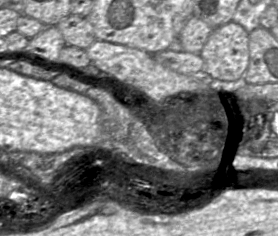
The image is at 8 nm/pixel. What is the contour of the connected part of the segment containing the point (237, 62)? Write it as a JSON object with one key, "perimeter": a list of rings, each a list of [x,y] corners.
{"perimeter":[[[233,21],[213,28],[200,56],[207,78],[239,81],[249,66],[249,33]]]}

